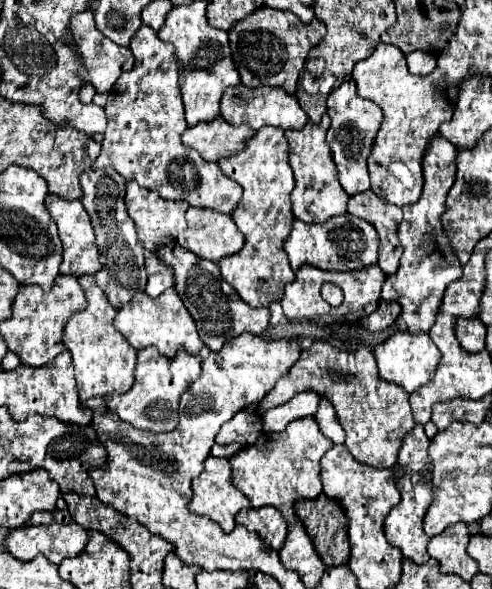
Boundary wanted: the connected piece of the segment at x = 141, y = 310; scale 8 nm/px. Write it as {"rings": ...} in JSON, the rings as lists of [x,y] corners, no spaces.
{"rings":[[[168,288],[158,298],[150,298],[146,292],[138,292],[132,298],[132,302],[128,302],[124,308],[118,310],[114,326],[136,350],[156,346],[158,352],[166,358],[174,358],[174,354],[178,352],[180,346],[184,346],[190,354],[200,354],[204,348],[202,340],[198,338],[194,320],[190,318],[184,302],[180,300],[180,296],[174,288]]]}

